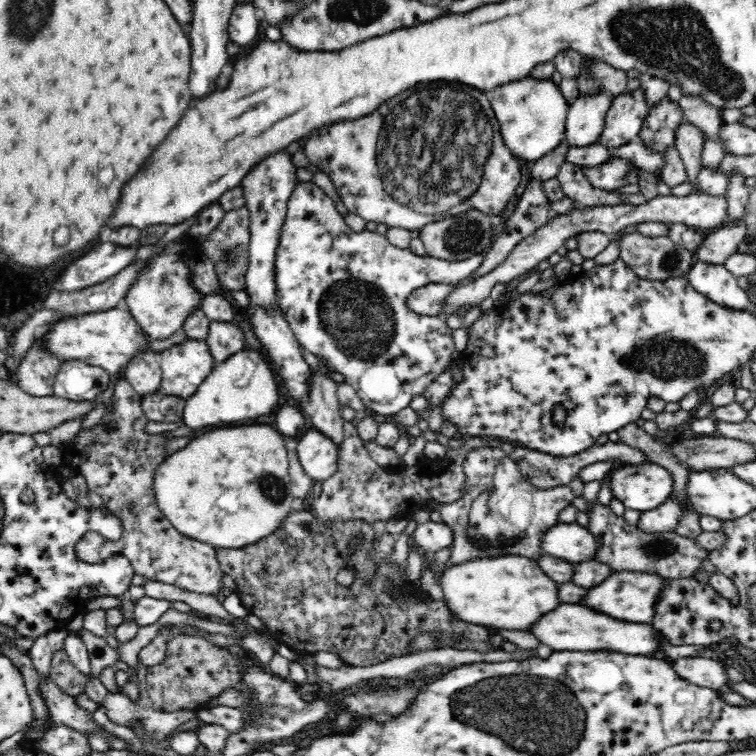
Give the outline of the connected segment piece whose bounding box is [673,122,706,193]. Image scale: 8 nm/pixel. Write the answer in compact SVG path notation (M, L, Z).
M687 122L674 127L673 146L680 153L686 171L686 182L692 185L692 193L701 192L698 176L703 168L701 152L705 139L706 136Z

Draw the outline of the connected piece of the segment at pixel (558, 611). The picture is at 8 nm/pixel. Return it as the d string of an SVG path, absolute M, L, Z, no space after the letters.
M558 603L558 606L552 610L541 614L525 631L554 652L610 650L622 654L649 656L658 655L653 633L661 636L659 632L653 630L653 626L649 623L634 624L633 622L614 620L580 604L570 603Z

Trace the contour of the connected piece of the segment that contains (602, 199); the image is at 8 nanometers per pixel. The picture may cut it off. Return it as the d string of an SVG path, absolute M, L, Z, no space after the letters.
M566 161L560 166L557 177L565 196L583 207L628 204L628 194L601 189L590 184L582 165Z

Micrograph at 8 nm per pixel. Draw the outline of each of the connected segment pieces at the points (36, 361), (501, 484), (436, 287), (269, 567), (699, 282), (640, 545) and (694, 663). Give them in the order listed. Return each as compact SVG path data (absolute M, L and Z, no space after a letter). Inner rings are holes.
M36 339L16 370L15 386L30 396L52 396L55 376L61 364L41 348Z
M482 446L466 452L463 472L468 476L467 494L456 502L441 504L441 521L452 528L452 557L444 566L438 565L436 576L452 564L468 562L472 558L518 555L535 559L540 556L541 534L558 521L558 512L572 505L575 498L566 486L541 490L529 482L502 448Z
M428 284L414 289L408 294L405 303L408 310L411 310L414 314L434 317L438 314L442 303L452 289L454 289L453 285Z
M292 509L281 522L281 525L268 536L262 538L261 541L256 542L257 544L246 546L242 549L216 549L216 559L220 564L220 569L224 575L232 576L235 580L235 588L237 590L238 596L241 598L241 603L244 604L244 608L248 610L248 614L254 614L259 620L261 620L264 626L267 628L266 633L272 638L275 638L280 644L285 644L294 651L300 652L302 654L312 654L313 652L329 652L330 654L335 654L340 656L340 660L343 664L348 666L355 666L356 668L368 668L368 666L376 666L376 664L382 664L386 660L391 658L398 658L398 656L406 656L412 653L412 642L420 636L420 634L425 634L430 636L430 634L435 634L436 638L431 642L431 649L442 650L442 648L451 648L452 650L473 650L474 652L480 652L480 654L486 654L486 652L492 652L494 649L494 643L492 643L493 632L487 627L480 625L470 624L468 622L462 622L454 618L451 614L450 609L445 605L444 602L432 598L429 593L422 593L422 587L416 587L413 583L408 583L408 579L403 581L401 579L401 571L404 569L403 566L398 566L394 562L393 554L394 547L396 544L397 536L388 535L385 533L380 533L375 535L374 530L370 526L370 523L362 519L334 519L333 521L322 521L318 515L309 509ZM354 534L362 534L364 536L364 546L358 550L356 557L352 558L352 562L355 563L355 573L356 579L349 587L342 587L336 583L336 573L342 568L347 568L344 566L347 544L350 538ZM300 554L312 554L312 558L319 558L320 564L294 564L295 558L302 558Z
M694 260L687 277L698 292L714 302L732 309L755 310L748 302L746 291L738 285L737 276L723 264L708 264Z
M598 500L587 506L587 531L598 542L594 561L606 565L616 572L646 572L666 579L692 576L701 569L702 559L708 558L704 551L693 543L693 539L684 538L670 532L646 532L637 524L630 524L624 517L616 516L610 505Z
M678 657L669 660L669 665L674 672L694 686L710 688L722 692L728 678L721 663L716 659L706 659L703 657Z

